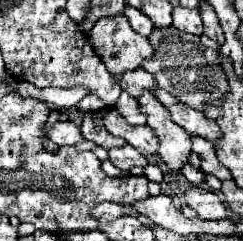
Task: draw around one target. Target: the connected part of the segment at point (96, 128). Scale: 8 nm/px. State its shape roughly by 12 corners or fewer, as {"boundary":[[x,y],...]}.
{"boundary":[[96,111],[84,113],[82,135],[104,149],[124,145],[104,129],[104,119]]}

